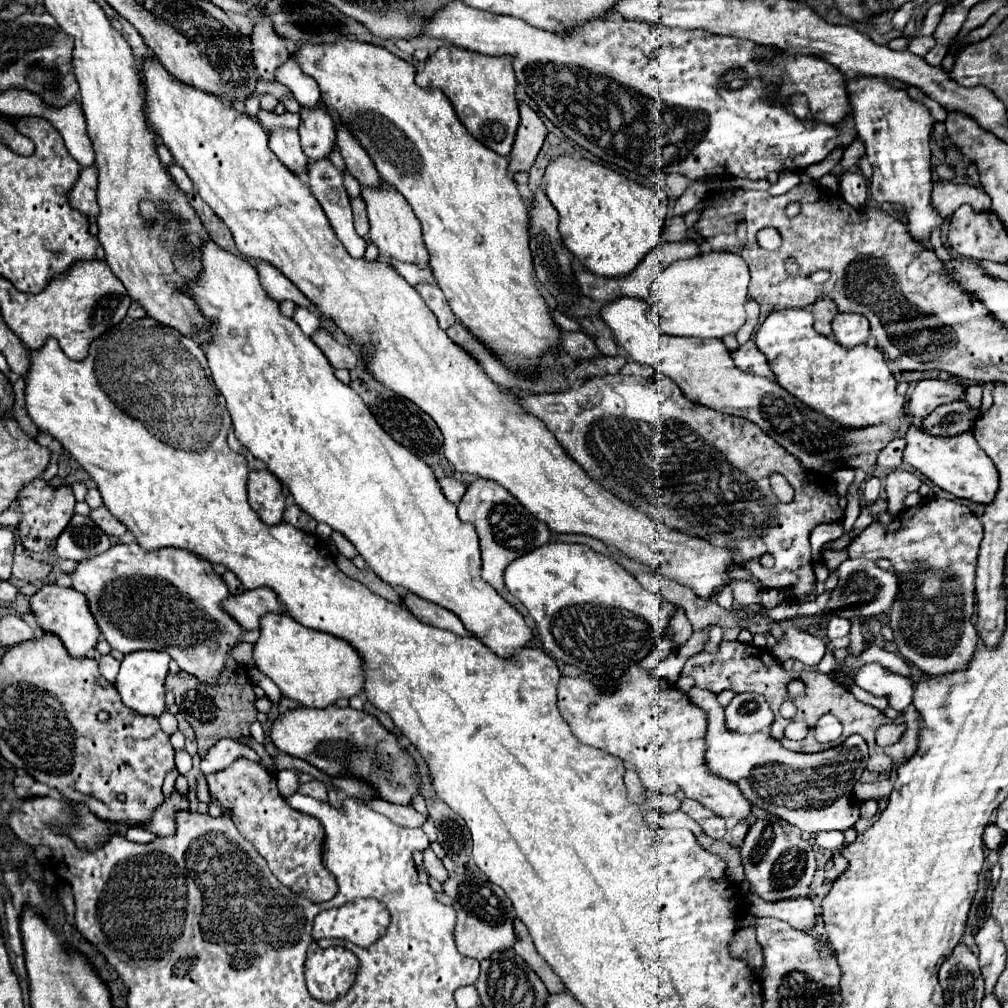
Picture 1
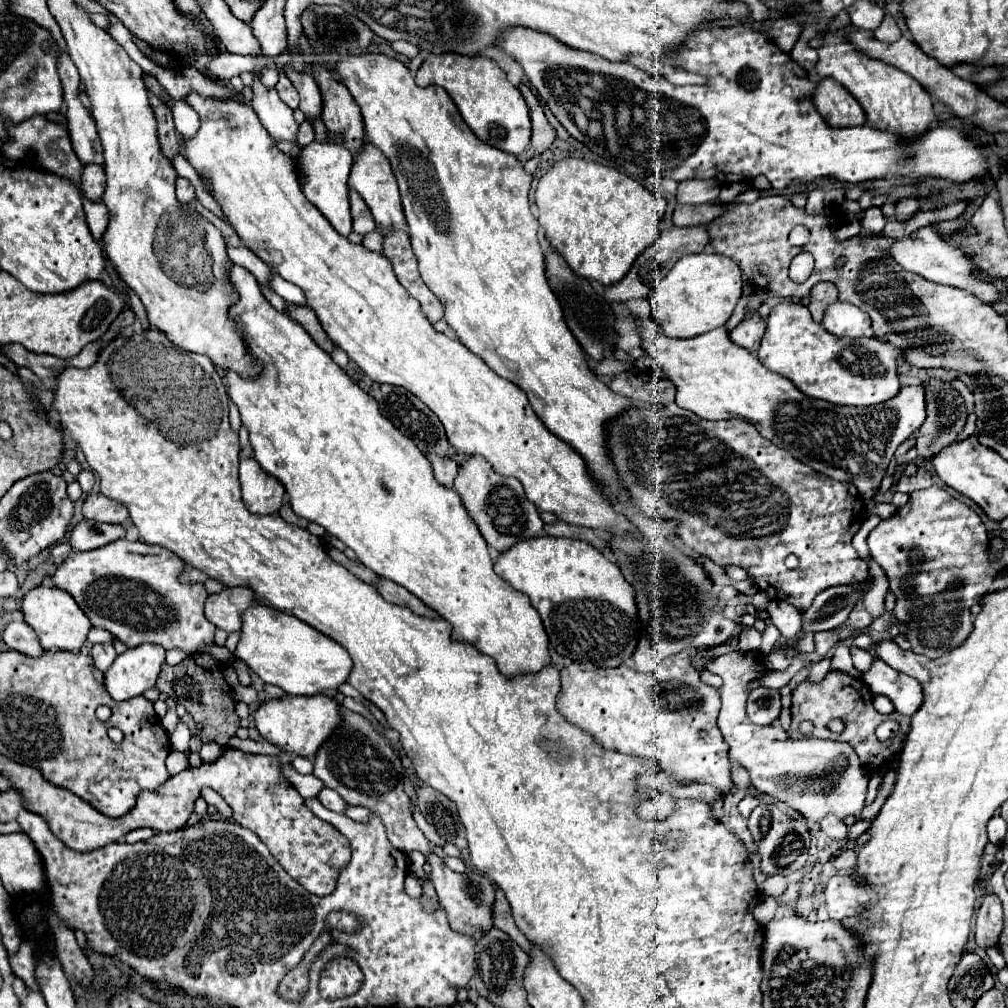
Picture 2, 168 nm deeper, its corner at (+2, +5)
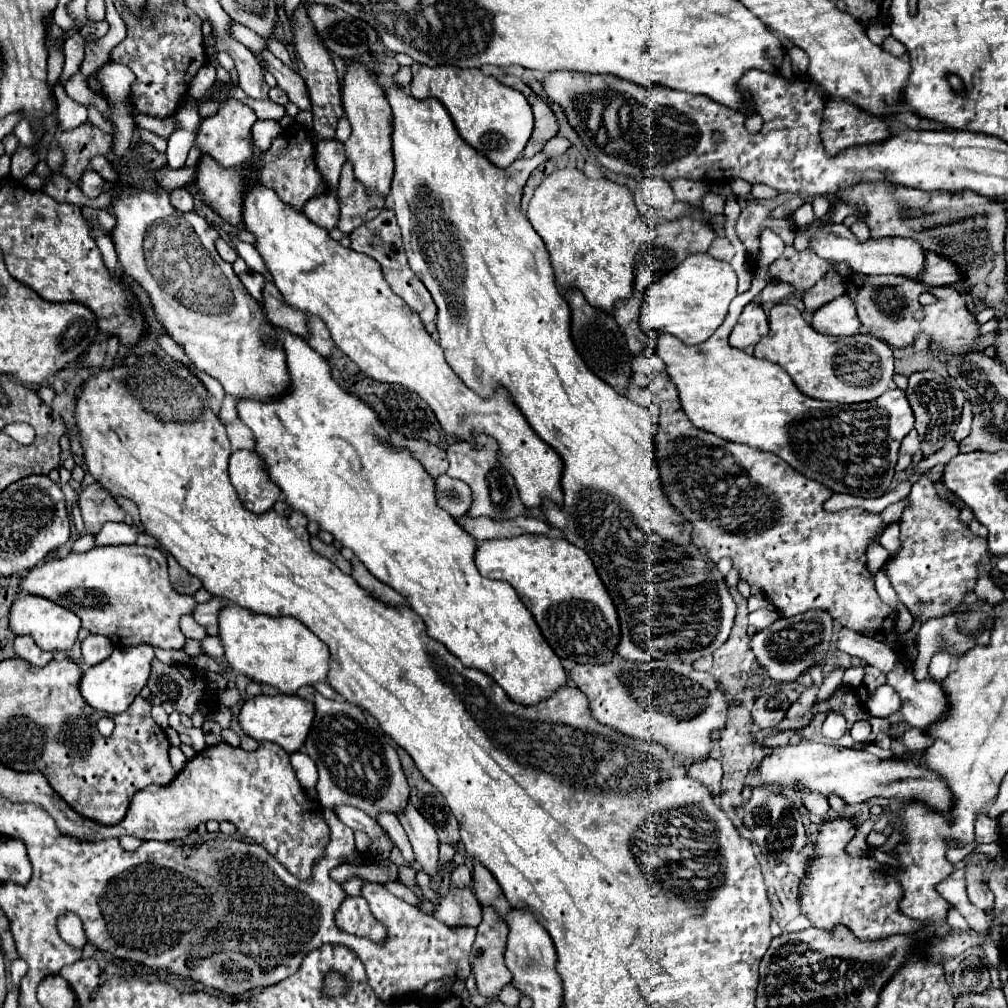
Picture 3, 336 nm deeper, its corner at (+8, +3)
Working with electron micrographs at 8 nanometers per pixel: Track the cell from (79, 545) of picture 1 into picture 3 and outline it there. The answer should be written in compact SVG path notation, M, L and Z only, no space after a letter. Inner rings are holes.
M109 523L103 525L101 533L95 535L95 541L97 545L117 545L117 543L133 545L137 541L137 535L139 531L129 523Z

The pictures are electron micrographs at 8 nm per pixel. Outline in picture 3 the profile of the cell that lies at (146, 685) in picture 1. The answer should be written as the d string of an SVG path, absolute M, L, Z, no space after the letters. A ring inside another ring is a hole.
M151 645L115 649L115 653L111 657L107 657L105 661L101 661L101 665L93 665L87 671L83 671L79 689L81 689L85 703L107 715L123 713L133 703L133 699L139 695L139 691L147 685L153 657L155 655L153 655Z

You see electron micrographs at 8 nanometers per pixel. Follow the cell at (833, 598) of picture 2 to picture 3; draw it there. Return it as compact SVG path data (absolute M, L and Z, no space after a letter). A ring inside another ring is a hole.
M809 611L797 617L781 617L773 625L757 631L751 639L751 649L755 653L759 667L763 667L773 681L793 683L811 667L831 657L833 653L831 633L833 633L833 619L829 617L829 613Z

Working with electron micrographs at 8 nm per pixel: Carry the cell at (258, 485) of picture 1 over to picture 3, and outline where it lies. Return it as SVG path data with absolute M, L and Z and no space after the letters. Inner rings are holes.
M233 451L229 459L229 477L241 503L253 513L269 511L281 493L255 451Z

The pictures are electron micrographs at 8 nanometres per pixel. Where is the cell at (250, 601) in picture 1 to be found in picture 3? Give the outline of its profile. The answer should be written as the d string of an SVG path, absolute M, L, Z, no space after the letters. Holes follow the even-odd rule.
M213 597L211 601L201 603L201 605L195 607L193 617L195 617L195 621L197 621L201 627L205 627L207 635L217 635L217 633L219 633L217 617L219 617L221 607L223 607L223 599L219 599L219 597Z

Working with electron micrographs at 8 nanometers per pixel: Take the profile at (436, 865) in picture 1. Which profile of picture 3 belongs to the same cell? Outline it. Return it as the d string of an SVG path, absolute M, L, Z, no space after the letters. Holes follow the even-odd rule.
M315 693L311 701L315 703L315 719L305 741L305 753L319 769L319 783L315 787L319 803L325 809L351 805L371 817L379 811L401 811L409 801L409 785L399 755L385 735L375 733L367 725L363 711L353 703L325 699L319 693Z

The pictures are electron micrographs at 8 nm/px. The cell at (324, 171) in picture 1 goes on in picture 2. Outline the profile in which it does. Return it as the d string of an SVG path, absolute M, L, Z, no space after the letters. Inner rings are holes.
M313 141L307 147L301 149L297 157L299 171L303 173L303 195L327 217L327 221L333 225L333 229L349 237L351 233L351 213L349 213L349 197L347 197L347 177L353 165L353 155L345 147L339 147L337 143L319 143Z

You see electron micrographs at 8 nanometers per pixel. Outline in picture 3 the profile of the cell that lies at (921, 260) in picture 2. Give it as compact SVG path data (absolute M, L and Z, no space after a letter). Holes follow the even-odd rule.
M825 223L811 235L811 249L829 263L843 263L851 269L851 273L859 275L903 275L903 277L917 277L921 273L921 265L925 261L925 253L921 245L913 239L901 239L901 237L885 237L885 239L867 239L859 241L849 227Z

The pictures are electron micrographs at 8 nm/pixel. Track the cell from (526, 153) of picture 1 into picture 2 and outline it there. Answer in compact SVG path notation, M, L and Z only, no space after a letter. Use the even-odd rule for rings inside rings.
M521 83L521 85L519 85L519 91L521 91L521 95L523 95L525 101L527 101L529 115L531 115L531 125L533 125L533 129L531 129L531 147L519 157L519 161L525 163L527 159L537 157L537 155L541 155L545 149L549 149L557 133L555 133L555 129L549 125L549 121L545 119L545 113L543 113L543 109L541 109L539 101L535 99L535 95L529 91L529 87Z

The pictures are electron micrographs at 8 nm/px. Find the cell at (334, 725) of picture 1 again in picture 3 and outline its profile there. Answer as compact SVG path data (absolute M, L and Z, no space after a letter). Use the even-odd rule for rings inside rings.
M257 695L253 699L247 699L237 715L237 721L241 729L253 737L255 741L271 741L281 745L285 751L295 753L305 743L305 737L309 733L309 725L313 721L313 703L307 699L301 699L297 695Z

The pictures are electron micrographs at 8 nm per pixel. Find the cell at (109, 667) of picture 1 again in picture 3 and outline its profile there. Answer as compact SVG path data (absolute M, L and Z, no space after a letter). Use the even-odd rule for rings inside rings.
M89 635L87 639L81 641L81 649L83 649L83 661L87 665L97 665L101 663L101 659L107 659L115 647L103 635Z

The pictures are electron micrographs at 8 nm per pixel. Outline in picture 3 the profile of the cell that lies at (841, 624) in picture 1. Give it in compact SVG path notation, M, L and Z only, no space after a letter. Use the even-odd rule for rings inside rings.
M899 661L895 665L895 669L887 675L887 685L895 687L901 695L901 713L913 727L927 729L941 721L941 717L949 711L947 691L933 681L917 683L909 661Z

